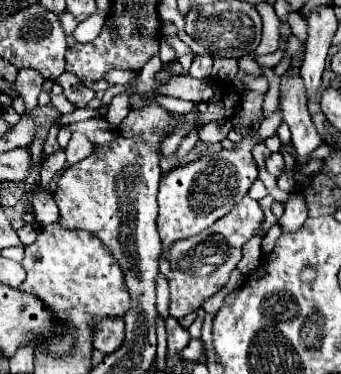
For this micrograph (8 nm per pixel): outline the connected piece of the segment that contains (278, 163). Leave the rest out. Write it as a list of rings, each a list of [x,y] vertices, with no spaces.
[[[272,153],[272,155],[266,159],[266,169],[268,169],[274,177],[278,177],[278,175],[282,173],[282,169],[284,169],[284,159],[282,159],[282,155],[280,155],[280,153]]]

